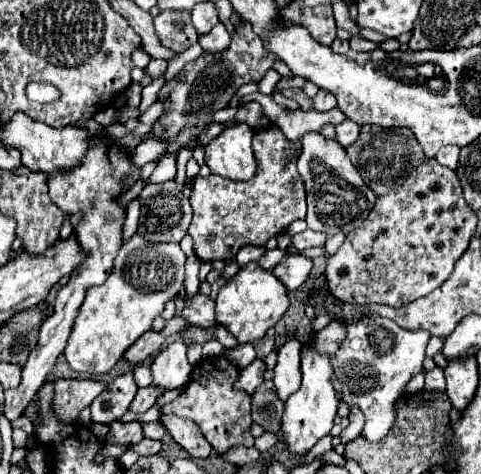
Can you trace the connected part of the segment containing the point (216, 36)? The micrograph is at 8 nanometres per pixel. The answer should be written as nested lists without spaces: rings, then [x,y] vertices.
[[[218,22],[208,34],[200,36],[200,46],[206,50],[206,52],[220,52],[220,50],[226,50],[228,44],[230,44],[230,34],[228,30],[224,28],[222,22]]]

